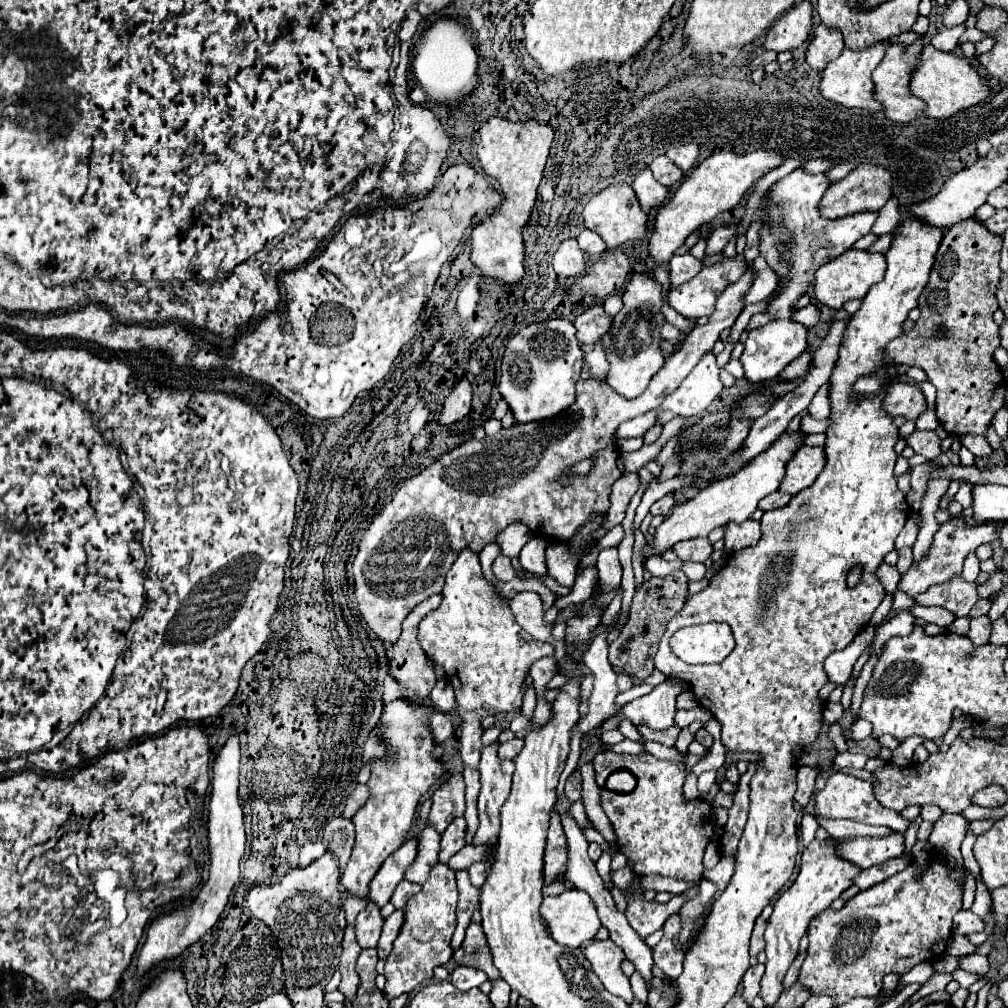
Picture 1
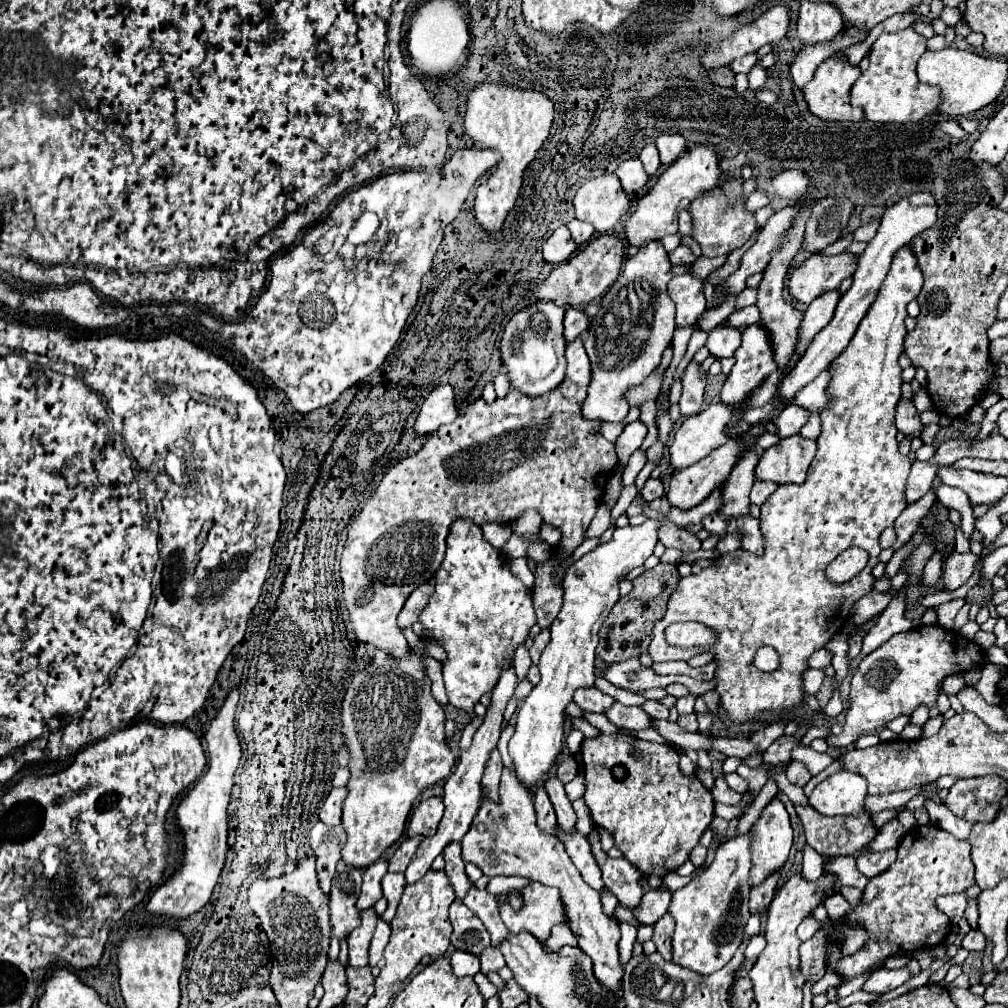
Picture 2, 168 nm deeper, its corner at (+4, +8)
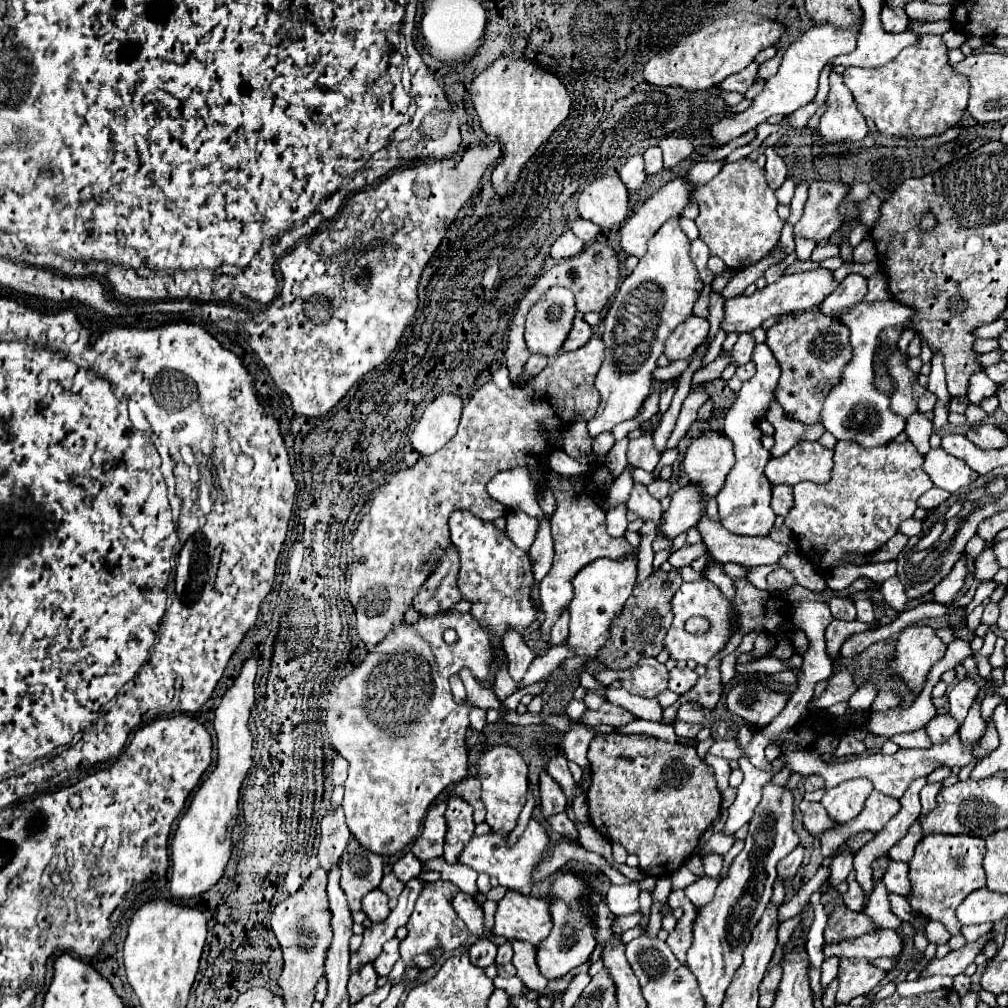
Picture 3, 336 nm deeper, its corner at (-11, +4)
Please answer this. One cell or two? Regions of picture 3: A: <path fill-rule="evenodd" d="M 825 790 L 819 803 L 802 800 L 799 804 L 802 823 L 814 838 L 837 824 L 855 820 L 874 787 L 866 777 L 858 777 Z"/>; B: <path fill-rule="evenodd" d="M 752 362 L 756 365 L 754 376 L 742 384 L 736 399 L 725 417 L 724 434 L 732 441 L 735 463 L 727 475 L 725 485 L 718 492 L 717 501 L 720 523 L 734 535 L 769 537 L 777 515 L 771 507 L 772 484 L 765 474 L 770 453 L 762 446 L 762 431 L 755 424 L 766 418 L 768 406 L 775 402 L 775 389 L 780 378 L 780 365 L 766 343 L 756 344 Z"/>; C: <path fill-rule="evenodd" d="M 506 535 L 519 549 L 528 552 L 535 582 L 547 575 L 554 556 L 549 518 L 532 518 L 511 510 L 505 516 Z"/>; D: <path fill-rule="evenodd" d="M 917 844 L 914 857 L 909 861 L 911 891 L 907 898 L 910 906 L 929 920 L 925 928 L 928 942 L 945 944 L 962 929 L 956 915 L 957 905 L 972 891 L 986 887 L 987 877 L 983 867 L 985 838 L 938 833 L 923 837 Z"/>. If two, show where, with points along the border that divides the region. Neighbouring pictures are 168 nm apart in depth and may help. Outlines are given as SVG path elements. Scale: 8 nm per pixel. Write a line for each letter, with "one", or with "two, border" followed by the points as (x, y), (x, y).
A: two, border (820, 802), (826, 814), (836, 824)
B: one
C: two, border (537, 518), (535, 538), (527, 551)
D: two, border (929, 920), (938, 921), (952, 935)

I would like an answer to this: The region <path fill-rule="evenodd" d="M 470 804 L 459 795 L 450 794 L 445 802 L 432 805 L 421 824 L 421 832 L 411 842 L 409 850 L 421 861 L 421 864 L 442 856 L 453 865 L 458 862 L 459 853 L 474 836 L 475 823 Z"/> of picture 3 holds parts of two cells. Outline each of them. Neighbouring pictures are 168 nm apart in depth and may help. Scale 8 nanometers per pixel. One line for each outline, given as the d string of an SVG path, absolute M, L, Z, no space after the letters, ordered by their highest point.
M450 794L447 800L447 836L444 839L443 854L444 860L453 865L458 862L459 853L463 852L464 846L474 836L475 823L473 811L470 804L459 795Z
M445 802L432 805L425 815L425 819L423 819L421 832L419 832L415 841L410 844L410 852L414 853L415 857L421 861L421 864L435 860L435 858L443 854L444 839L447 836L447 818L445 818L444 812L447 812L447 804Z

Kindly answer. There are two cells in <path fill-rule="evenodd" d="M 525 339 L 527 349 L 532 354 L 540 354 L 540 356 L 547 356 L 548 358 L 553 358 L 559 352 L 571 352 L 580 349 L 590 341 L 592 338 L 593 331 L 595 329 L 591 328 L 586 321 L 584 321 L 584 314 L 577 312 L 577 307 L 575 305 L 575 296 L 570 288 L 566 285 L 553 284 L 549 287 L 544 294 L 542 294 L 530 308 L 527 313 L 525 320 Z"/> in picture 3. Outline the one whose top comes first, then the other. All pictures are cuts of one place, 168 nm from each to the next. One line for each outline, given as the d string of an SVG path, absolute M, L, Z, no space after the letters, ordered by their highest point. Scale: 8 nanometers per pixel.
M553 284L542 294L530 308L525 320L525 339L527 349L532 354L553 358L559 352L572 329L573 319L577 315L575 296L566 285Z
M577 312L577 315L573 319L572 329L564 341L561 352L571 352L580 349L590 341L592 338L593 331L595 329L591 328L586 321L584 321L584 314Z

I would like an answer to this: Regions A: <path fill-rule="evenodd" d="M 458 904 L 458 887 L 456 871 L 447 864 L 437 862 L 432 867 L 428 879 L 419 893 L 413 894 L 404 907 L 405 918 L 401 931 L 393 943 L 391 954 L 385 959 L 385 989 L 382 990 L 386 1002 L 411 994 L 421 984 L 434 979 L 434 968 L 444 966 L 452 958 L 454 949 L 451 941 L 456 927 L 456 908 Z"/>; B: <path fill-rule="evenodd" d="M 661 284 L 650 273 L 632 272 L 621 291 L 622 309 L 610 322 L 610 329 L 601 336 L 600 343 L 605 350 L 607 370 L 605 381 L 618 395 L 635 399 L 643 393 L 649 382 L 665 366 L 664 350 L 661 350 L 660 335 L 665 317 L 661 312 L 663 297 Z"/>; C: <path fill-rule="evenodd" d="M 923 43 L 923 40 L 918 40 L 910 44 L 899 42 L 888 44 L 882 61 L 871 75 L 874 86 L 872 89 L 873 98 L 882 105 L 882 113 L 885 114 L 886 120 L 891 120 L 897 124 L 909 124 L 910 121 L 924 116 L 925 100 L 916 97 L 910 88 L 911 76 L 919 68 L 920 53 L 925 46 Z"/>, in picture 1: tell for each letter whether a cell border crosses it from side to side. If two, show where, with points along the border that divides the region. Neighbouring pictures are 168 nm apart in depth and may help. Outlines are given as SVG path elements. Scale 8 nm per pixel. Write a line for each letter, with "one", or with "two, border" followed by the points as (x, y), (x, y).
A: one
B: one
C: one

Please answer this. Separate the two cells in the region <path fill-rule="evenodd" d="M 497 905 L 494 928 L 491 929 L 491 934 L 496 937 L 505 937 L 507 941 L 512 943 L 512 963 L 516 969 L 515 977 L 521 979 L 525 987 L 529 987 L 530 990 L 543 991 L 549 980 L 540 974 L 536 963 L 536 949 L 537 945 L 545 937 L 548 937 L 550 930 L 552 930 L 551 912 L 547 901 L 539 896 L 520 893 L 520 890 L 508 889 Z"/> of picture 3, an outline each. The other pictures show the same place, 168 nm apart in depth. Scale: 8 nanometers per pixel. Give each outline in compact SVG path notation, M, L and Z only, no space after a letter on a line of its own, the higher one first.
M508 889L498 901L491 934L507 941L520 940L537 946L552 930L547 901L539 896Z
M512 940L513 957L512 963L516 969L515 977L522 980L525 987L535 992L545 989L548 979L540 974L536 963L537 946L527 941Z

